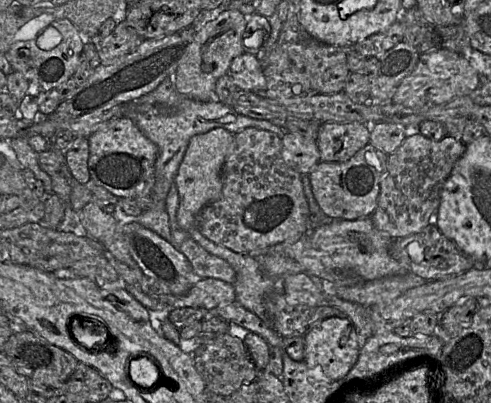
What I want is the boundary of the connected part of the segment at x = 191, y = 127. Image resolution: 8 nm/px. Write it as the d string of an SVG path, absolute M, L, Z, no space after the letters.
M167 76L158 87L141 99L142 102L128 115L141 132L158 148L155 162L155 183L152 189L153 206L136 217L136 221L147 229L157 233L172 244L172 233L169 215L166 210L166 199L171 185L175 182L180 164L190 139L197 134L206 133L214 128L224 128L236 134L246 128L258 128L275 133L282 138L286 133L283 128L271 121L254 119L237 113L231 106L225 105L215 97L209 101L198 101L179 94L175 87L175 76Z

